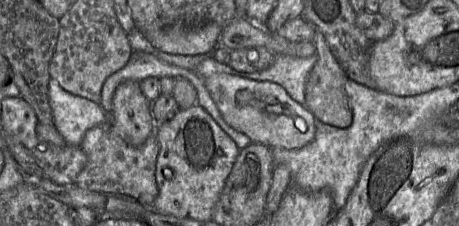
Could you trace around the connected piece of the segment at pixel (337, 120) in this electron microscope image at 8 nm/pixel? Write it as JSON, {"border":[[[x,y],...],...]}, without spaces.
{"border":[[[318,29],[315,31],[313,42],[316,46],[318,61],[307,78],[305,106],[317,120],[336,127],[346,128],[351,125],[353,120],[353,112],[345,92],[345,84],[349,77],[332,54],[324,35]]]}

